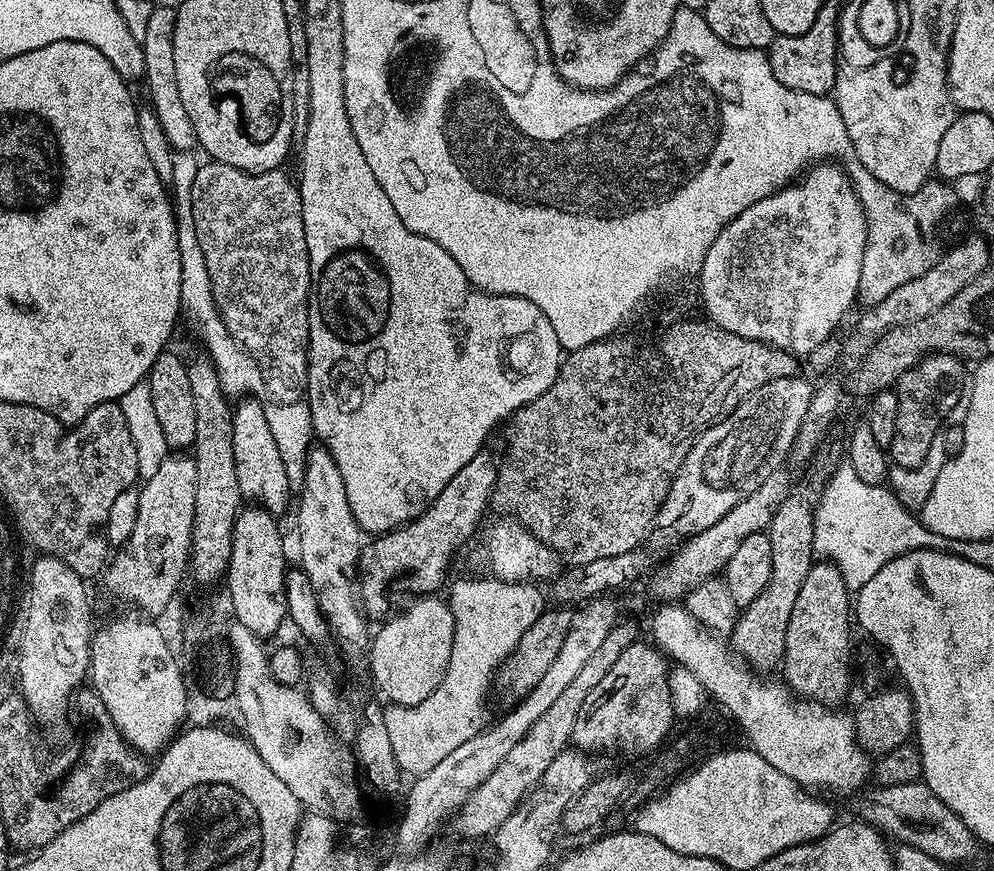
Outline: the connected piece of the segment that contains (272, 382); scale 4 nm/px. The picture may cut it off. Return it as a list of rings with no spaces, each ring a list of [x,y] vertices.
[[[215,162],[201,163],[194,177],[193,214],[194,230],[198,230],[198,242],[202,246],[202,254],[206,257],[206,270],[210,270],[210,286],[214,290],[214,302],[220,311],[222,322],[226,322],[226,330],[240,343],[244,351],[251,354],[260,367],[264,379],[264,388],[272,391],[280,402],[296,402],[305,395],[308,387],[308,294],[310,286],[310,258],[306,246],[306,230],[302,222],[302,202],[300,189],[288,178],[284,170],[275,172],[243,172],[234,166],[226,166]]]

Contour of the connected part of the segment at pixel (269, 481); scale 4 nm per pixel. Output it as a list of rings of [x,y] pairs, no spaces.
[[[244,398],[232,409],[232,441],[234,442],[234,466],[238,474],[238,490],[245,501],[265,508],[267,512],[280,514],[288,504],[288,479],[286,465],[282,463],[282,453],[278,451],[278,442],[274,442],[274,430],[270,430],[270,413],[256,401],[256,398]]]

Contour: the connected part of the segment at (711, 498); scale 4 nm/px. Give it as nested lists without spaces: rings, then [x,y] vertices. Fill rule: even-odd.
[[[803,374],[774,378],[766,382],[766,386],[754,390],[754,394],[742,401],[729,416],[699,433],[692,442],[690,454],[686,454],[686,462],[682,462],[670,486],[670,494],[666,494],[666,502],[662,502],[650,533],[650,544],[656,548],[664,548],[674,543],[677,545],[707,527],[714,526],[720,518],[733,510],[734,506],[758,490],[770,474],[783,469],[786,464],[784,459],[786,462],[791,457],[799,427],[802,426],[806,410],[809,409],[813,389],[813,382],[808,381]]]

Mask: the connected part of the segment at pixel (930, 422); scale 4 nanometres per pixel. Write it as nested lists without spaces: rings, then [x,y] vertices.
[[[938,352],[925,356],[915,368],[906,370],[896,379],[894,391],[900,400],[898,430],[894,430],[894,442],[890,449],[893,465],[916,468],[926,458],[930,442],[945,423],[944,415],[960,400],[960,391],[964,388],[963,366],[961,357]]]

